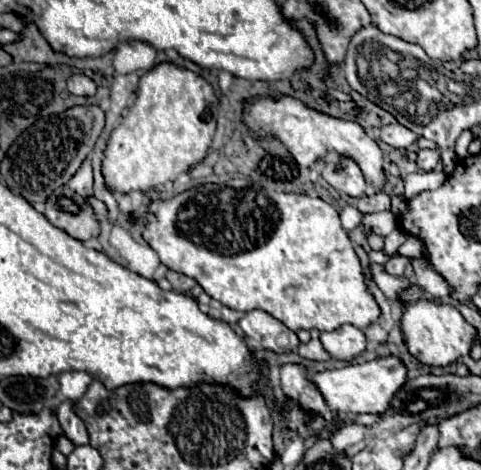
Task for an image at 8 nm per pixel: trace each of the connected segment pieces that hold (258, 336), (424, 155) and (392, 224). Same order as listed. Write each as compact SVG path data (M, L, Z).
M261 309L245 313L239 319L239 327L243 329L245 337L259 341L263 349L269 349L273 353L289 353L299 345L295 331Z
M421 149L419 153L417 153L417 167L421 169L421 171L433 171L433 169L437 169L439 167L439 151L431 151L431 149Z
M381 211L381 213L371 213L363 217L363 227L373 229L377 235L385 237L397 227L397 219L391 211Z

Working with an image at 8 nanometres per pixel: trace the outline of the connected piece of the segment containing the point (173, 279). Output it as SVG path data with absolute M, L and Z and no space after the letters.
M169 271L167 273L167 279L173 285L173 289L179 291L179 293L189 293L197 285L197 281L193 281L191 277L185 277L185 275L177 273L177 271Z

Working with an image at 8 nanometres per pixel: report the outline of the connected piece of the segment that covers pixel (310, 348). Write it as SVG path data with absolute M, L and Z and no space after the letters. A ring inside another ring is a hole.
M311 339L309 343L301 343L299 345L299 355L311 361L329 361L327 351L321 347L319 339Z

